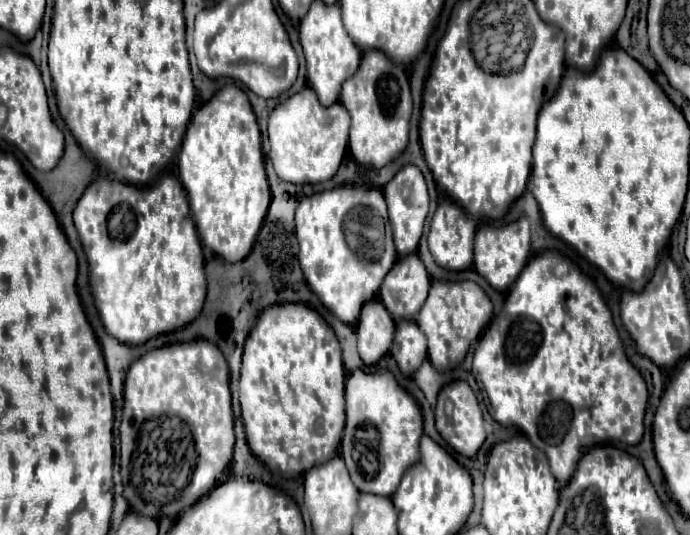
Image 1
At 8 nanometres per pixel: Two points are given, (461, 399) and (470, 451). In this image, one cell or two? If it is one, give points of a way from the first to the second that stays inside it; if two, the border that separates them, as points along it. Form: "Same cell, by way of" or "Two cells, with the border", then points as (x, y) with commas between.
Same cell, by way of (476, 424)

